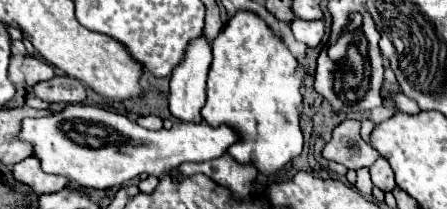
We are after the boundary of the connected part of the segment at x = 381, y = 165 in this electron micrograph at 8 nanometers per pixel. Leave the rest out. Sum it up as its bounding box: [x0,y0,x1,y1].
[370,157,396,193]

